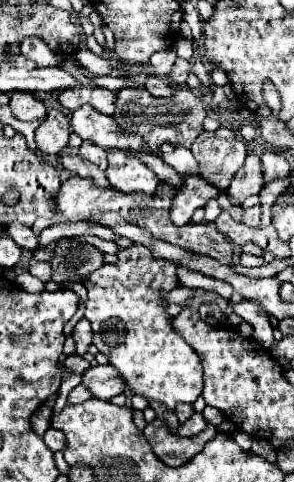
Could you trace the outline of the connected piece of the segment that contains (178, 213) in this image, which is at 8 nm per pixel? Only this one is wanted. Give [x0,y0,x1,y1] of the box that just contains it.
[169,174,219,226]

